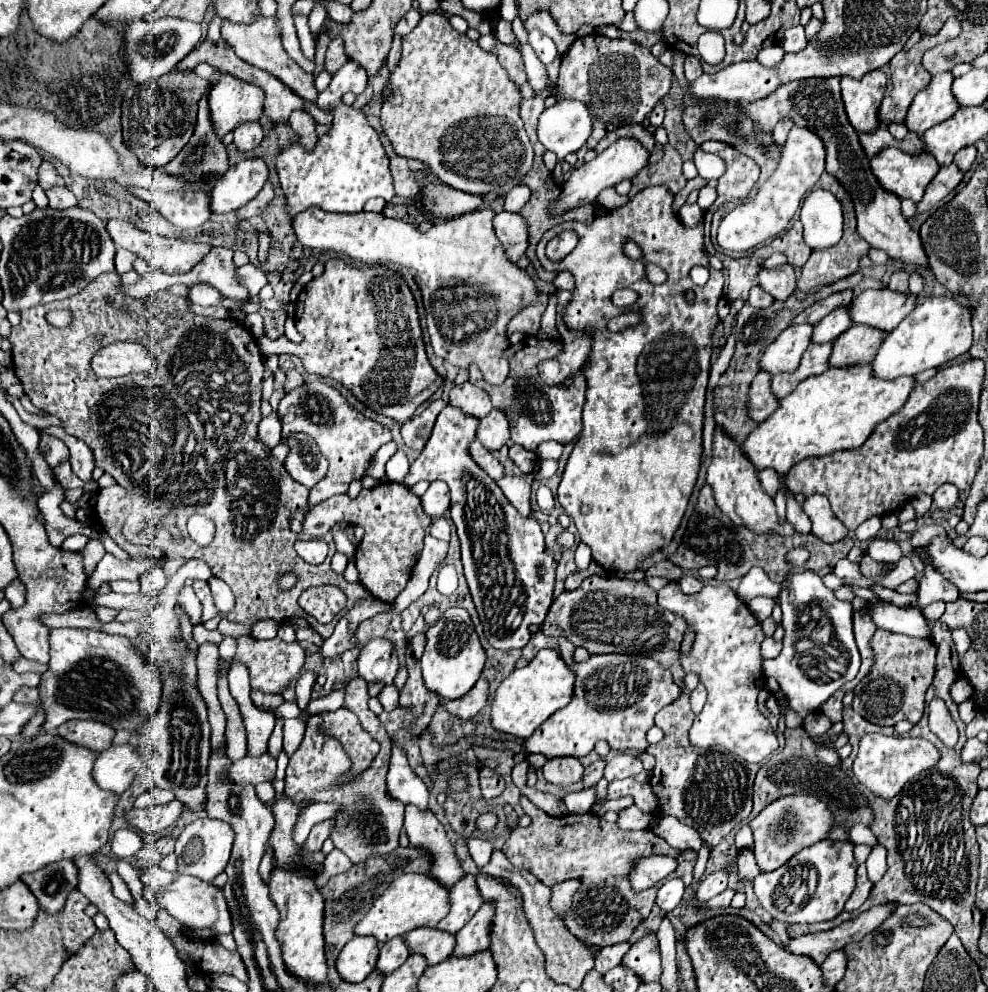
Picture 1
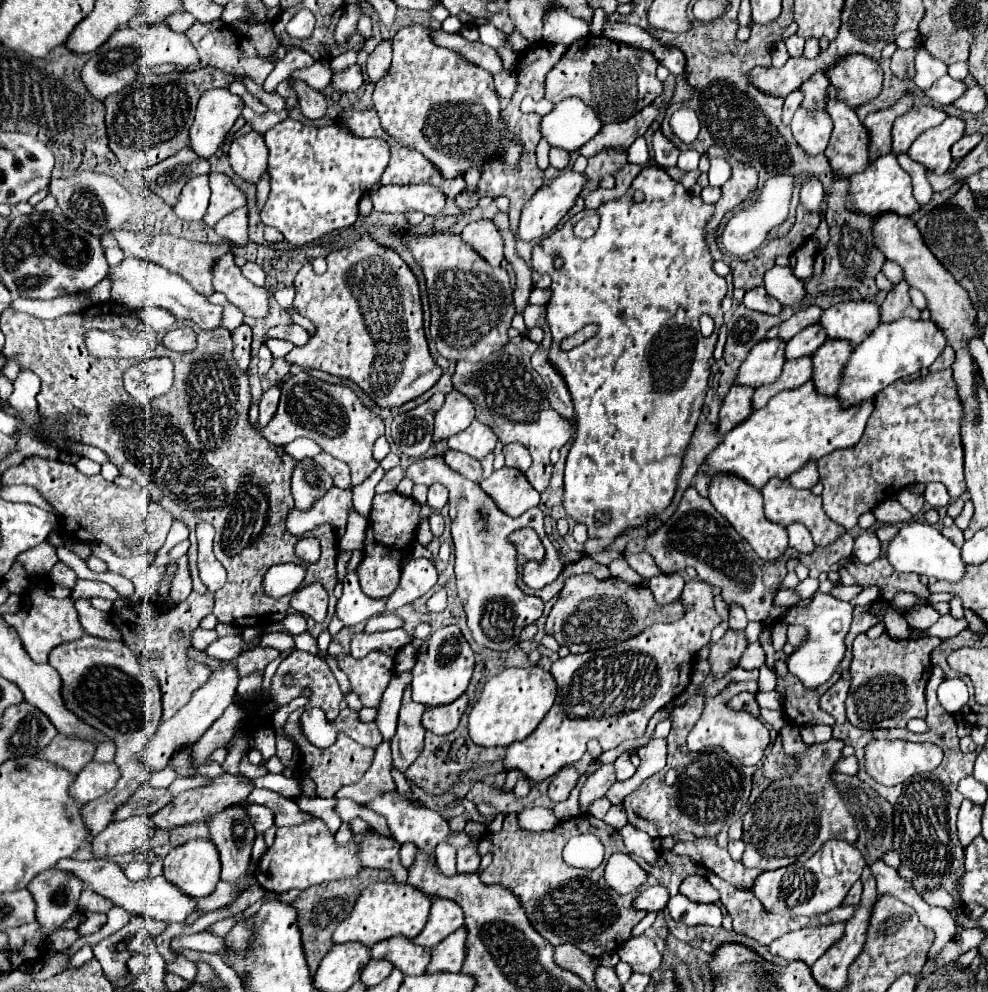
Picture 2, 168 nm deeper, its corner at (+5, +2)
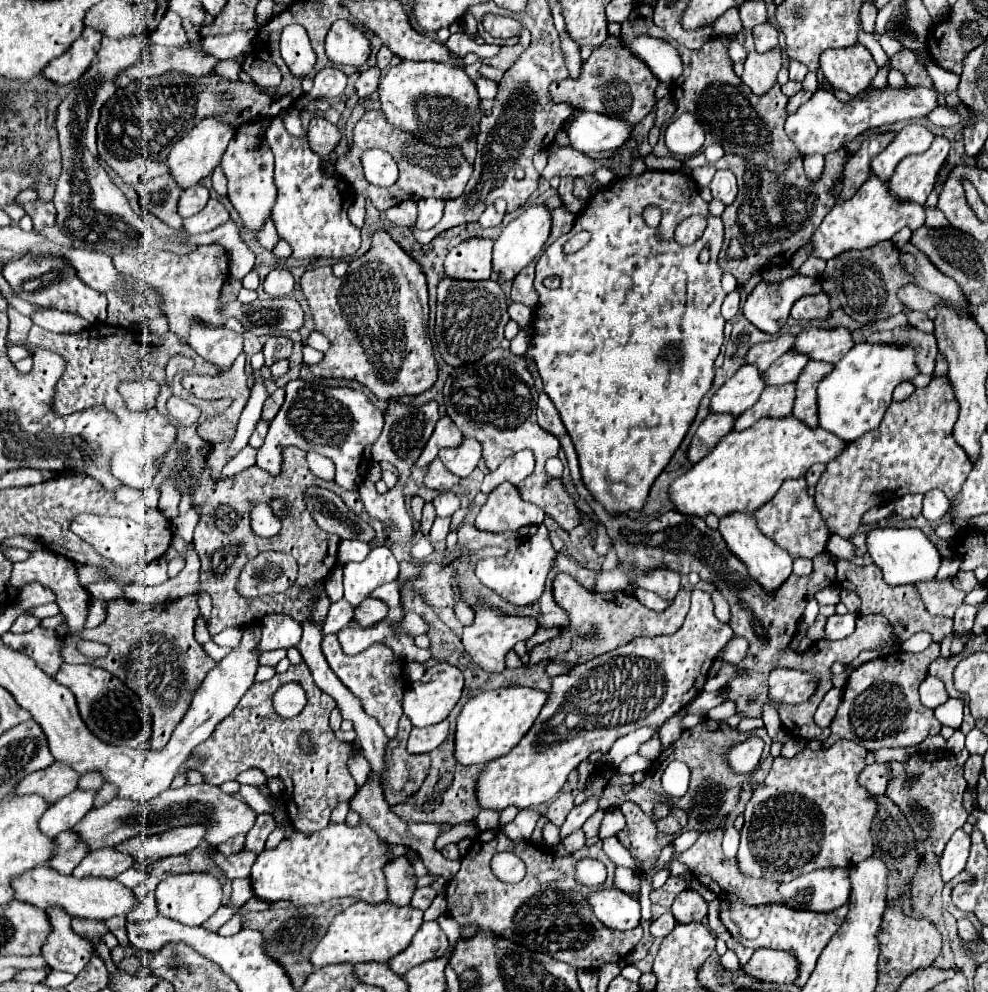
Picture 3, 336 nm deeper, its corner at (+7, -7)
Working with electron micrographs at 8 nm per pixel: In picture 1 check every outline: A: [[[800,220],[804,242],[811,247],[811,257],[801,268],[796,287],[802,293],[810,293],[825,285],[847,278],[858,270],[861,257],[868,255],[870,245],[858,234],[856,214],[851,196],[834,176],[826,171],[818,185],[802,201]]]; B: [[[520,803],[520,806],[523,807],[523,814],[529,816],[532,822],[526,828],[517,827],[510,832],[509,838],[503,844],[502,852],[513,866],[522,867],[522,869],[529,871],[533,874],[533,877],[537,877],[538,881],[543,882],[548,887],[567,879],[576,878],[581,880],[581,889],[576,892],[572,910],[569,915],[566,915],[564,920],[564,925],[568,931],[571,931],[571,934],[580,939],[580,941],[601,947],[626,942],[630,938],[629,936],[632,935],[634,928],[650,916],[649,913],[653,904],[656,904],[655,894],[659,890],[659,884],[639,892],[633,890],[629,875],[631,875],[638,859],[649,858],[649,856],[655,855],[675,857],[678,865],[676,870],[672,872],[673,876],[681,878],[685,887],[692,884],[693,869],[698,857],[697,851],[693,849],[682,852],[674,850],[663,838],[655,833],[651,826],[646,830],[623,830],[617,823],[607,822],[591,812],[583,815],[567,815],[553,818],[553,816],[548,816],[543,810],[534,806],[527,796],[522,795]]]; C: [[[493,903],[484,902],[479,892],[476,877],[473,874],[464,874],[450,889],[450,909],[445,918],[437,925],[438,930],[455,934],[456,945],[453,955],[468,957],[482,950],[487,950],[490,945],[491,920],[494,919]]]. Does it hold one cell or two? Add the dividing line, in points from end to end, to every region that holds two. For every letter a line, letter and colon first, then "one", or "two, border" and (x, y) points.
A: two, border (817, 186), (830, 191), (840, 203), (843, 232), (834, 245), (812, 249)
B: one
C: two, border (484, 903), (459, 931), (454, 933)

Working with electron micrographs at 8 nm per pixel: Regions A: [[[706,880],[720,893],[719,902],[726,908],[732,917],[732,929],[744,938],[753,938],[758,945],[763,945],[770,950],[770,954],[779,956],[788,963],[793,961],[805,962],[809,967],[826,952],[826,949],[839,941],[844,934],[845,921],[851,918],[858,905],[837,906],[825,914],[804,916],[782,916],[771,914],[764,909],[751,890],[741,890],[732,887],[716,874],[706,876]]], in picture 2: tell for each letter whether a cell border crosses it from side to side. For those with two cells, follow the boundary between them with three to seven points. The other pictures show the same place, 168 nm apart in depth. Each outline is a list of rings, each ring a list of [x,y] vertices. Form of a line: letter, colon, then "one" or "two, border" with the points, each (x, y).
A: two, border (844, 922), (810, 925), (790, 930), (766, 946)

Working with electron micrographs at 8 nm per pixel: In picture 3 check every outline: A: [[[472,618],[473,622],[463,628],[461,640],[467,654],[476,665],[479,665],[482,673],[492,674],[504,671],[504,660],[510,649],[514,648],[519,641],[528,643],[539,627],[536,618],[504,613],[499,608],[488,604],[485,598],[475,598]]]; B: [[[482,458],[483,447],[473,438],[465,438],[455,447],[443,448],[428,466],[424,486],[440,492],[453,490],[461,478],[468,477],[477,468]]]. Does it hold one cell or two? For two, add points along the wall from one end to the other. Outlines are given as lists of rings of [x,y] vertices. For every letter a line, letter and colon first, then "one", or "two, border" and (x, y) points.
A: one
B: two, border (437, 458), (448, 469), (460, 478)

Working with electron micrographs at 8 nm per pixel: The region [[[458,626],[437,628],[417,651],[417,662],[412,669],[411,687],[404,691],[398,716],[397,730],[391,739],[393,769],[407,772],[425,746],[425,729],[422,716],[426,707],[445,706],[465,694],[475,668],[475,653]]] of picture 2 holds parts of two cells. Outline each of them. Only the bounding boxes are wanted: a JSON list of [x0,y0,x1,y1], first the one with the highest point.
[[411,626,475,707],[391,687,426,772]]

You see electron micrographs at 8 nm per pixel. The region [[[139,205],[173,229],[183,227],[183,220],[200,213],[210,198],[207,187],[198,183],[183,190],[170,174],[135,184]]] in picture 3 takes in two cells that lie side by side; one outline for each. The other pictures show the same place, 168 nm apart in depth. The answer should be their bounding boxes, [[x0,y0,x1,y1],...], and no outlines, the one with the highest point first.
[[135,174,183,229],[177,183,210,220]]

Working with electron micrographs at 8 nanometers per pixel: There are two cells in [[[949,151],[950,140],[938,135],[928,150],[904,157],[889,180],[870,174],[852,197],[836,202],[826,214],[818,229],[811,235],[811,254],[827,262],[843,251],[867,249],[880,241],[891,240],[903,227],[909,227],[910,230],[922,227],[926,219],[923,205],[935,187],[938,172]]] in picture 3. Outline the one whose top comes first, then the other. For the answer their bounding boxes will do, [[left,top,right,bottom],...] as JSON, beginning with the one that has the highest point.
[[889,135,951,206],[811,174,926,262]]

